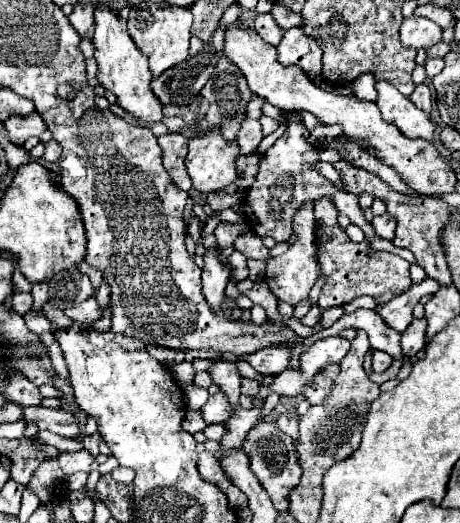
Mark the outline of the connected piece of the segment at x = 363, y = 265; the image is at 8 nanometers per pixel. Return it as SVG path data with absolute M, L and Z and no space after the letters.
M326 196L316 202L316 256L320 274L324 274L326 282L320 294L320 308L332 308L332 306L344 306L352 302L358 296L372 296L376 302L384 304L392 300L394 296L406 292L410 288L410 264L397 255L386 252L370 252L368 240L362 240L362 244L352 242L346 232L338 226L338 214L334 202Z

